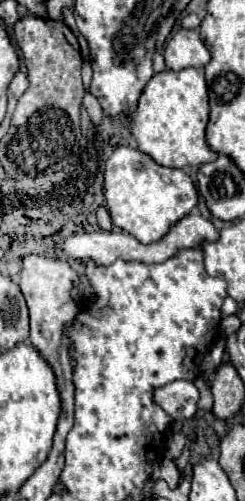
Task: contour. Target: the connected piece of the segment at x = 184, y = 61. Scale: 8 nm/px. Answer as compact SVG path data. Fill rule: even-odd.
M181 28L165 46L165 64L169 70L203 68L211 56L197 30Z

